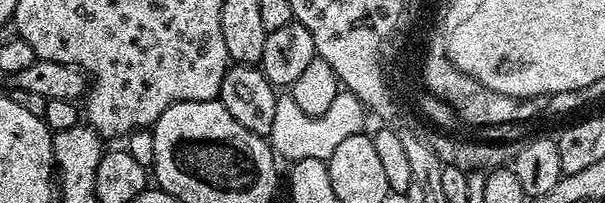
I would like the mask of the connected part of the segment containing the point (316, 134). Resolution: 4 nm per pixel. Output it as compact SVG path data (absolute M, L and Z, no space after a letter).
M347 92L334 96L334 104L330 104L330 108L322 116L313 118L306 116L306 112L302 112L302 108L294 104L291 96L280 96L277 97L274 108L274 128L270 135L270 145L281 159L323 158L327 160L334 152L334 148L338 148L338 144L346 140L346 136L354 136L365 129L364 114L366 115L366 107L354 95Z

